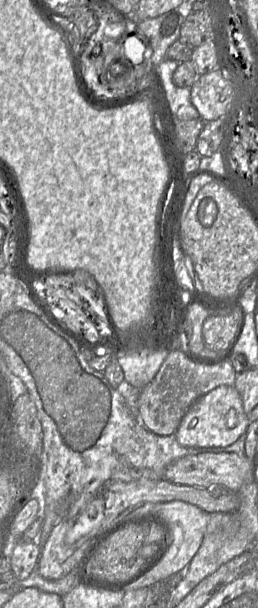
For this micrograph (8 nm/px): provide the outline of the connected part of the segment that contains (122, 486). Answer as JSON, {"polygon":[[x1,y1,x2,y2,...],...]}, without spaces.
{"polygon":[[103,457,95,465,87,466,81,479,72,486,65,518,51,531,37,563,38,572,44,579,58,580,76,571,85,550,101,535,131,517,130,513,143,504,183,501,207,513,232,513,239,507,238,492,232,492,224,485,198,488,174,484,164,478,132,482,114,480,111,478,111,459]]}

